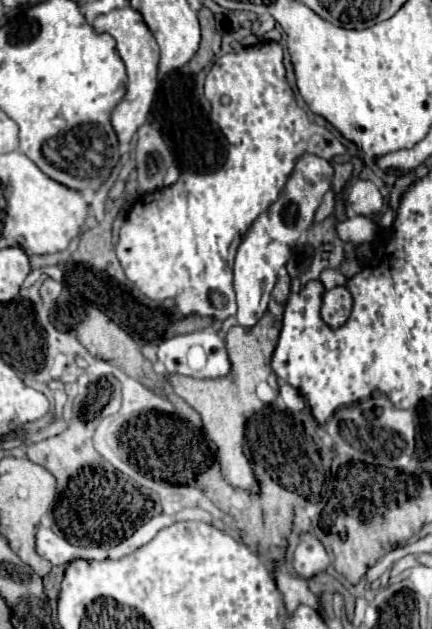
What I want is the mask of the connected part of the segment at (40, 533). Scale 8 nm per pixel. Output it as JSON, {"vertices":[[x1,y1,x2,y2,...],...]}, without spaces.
{"vertices":[[38,525,38,531,36,531,36,553,42,559,50,561,52,565,66,565,76,557,82,557,82,559,96,557,92,549,82,549,82,547,70,545,66,539,58,537,44,525]]}

